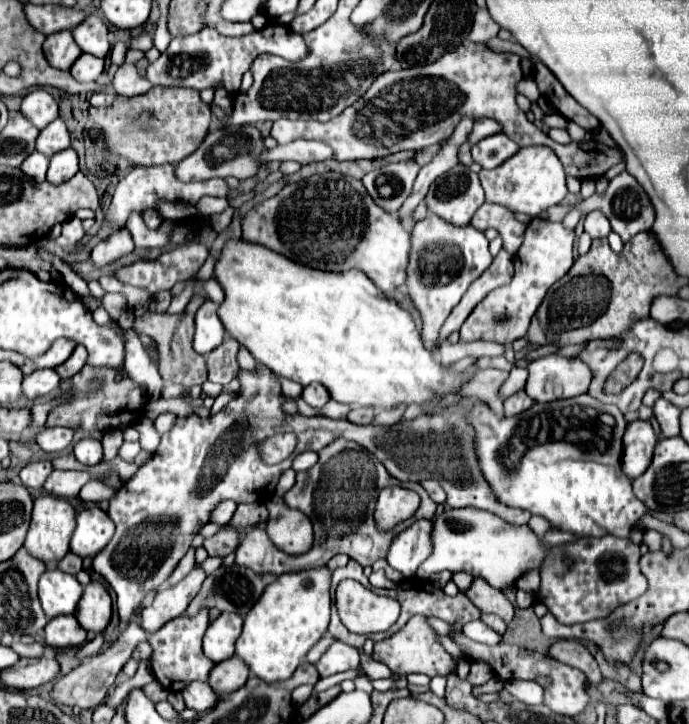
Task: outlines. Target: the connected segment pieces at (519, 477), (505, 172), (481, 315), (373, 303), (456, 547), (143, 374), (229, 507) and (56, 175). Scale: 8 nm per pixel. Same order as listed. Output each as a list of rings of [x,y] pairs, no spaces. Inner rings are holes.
[[[584,393],[572,399],[536,403],[526,413],[512,419],[498,419],[490,407],[474,405],[468,413],[468,421],[476,427],[476,453],[480,469],[502,503],[528,509],[530,513],[548,519],[554,529],[570,531],[582,537],[628,537],[630,527],[646,513],[646,505],[642,505],[642,501],[638,501],[632,493],[632,481],[620,471],[626,421],[614,405],[604,405]]]
[[[546,145],[518,149],[518,153],[514,153],[514,157],[510,157],[502,165],[498,165],[498,169],[492,169],[492,171],[482,169],[480,181],[486,191],[488,203],[500,203],[512,211],[526,213],[532,217],[550,209],[552,205],[558,205],[568,193],[564,167],[558,161],[556,153],[550,151]]]
[[[534,219],[526,229],[526,237],[520,251],[514,255],[516,273],[512,281],[504,287],[494,289],[490,295],[486,295],[484,301],[480,301],[480,305],[464,321],[460,329],[460,339],[462,341],[482,339],[482,341],[496,341],[502,345],[512,345],[512,341],[524,337],[530,319],[540,307],[546,291],[570,271],[574,263],[572,243],[574,243],[572,229],[566,229],[562,223]]]
[[[228,239],[216,261],[214,277],[226,293],[218,309],[218,317],[230,337],[244,345],[252,357],[266,365],[274,375],[292,381],[298,379],[302,387],[318,381],[326,385],[332,399],[338,403],[392,409],[400,403],[422,403],[440,395],[442,403],[424,411],[436,413],[444,407],[456,405],[460,401],[456,389],[476,373],[476,367],[468,367],[462,373],[450,373],[440,365],[422,345],[420,331],[416,329],[410,313],[398,307],[396,301],[386,299],[386,295],[362,271],[318,271],[294,263],[262,245],[254,245],[244,239]]]
[[[476,507],[448,509],[442,515],[434,517],[432,543],[434,553],[420,565],[418,577],[430,579],[434,573],[440,573],[444,569],[452,573],[464,571],[472,577],[488,581],[496,589],[510,589],[524,573],[532,569],[542,569],[550,553],[550,547],[546,547],[528,525],[508,523]]]
[[[126,329],[124,331],[124,347],[126,347],[126,373],[130,379],[138,381],[140,385],[146,387],[146,393],[150,399],[158,399],[160,391],[164,387],[162,377],[158,373],[158,367],[154,363],[148,361],[146,351],[140,343],[140,337],[134,329]]]
[[[222,501],[222,505],[216,507],[216,511],[212,513],[212,521],[216,523],[228,523],[232,519],[236,511],[236,503],[234,501]]]
[[[66,149],[66,151],[58,151],[52,159],[50,159],[50,167],[48,167],[48,181],[58,185],[64,183],[68,179],[72,179],[78,173],[78,155],[74,149]]]

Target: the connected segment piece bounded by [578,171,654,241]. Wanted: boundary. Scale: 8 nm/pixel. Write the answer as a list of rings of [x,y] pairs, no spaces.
[[[620,173],[608,183],[608,189],[604,195],[592,195],[590,199],[584,199],[578,203],[578,209],[582,213],[590,213],[594,209],[602,209],[602,213],[608,217],[612,229],[622,237],[622,241],[630,241],[630,237],[638,235],[640,231],[650,231],[654,223],[654,207],[644,193],[644,189],[638,185],[638,181],[630,173]]]

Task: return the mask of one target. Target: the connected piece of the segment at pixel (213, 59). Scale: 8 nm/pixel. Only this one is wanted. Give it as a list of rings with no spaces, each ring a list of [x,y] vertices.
[[[270,21],[262,29],[242,37],[226,37],[206,27],[188,37],[174,37],[168,49],[148,65],[146,79],[154,87],[192,87],[198,91],[208,87],[224,87],[226,91],[238,91],[242,75],[250,69],[250,63],[254,61],[254,53],[274,53],[288,61],[300,61],[310,51],[306,49],[302,35],[294,33],[288,25],[276,21]]]

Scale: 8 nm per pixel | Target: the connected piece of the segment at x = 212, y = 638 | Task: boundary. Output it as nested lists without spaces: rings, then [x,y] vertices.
[[[222,613],[210,623],[204,637],[204,653],[214,663],[234,655],[234,643],[242,631],[242,617],[238,613]]]

